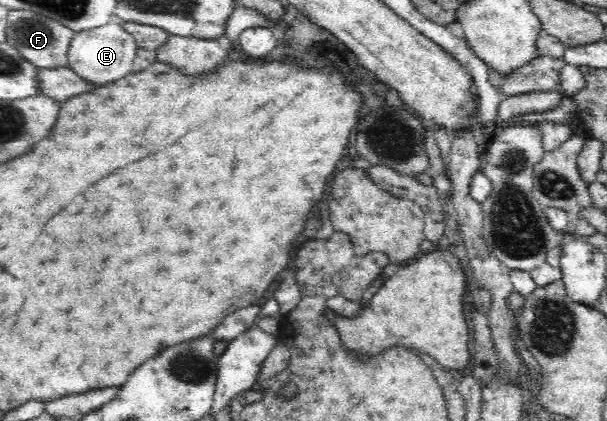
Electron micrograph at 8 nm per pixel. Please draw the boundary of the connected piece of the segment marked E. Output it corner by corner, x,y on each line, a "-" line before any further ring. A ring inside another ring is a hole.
113,18
102,27
74,33
68,48
67,68
91,86
107,86
134,72
137,50
138,46
132,34
124,31
119,19

